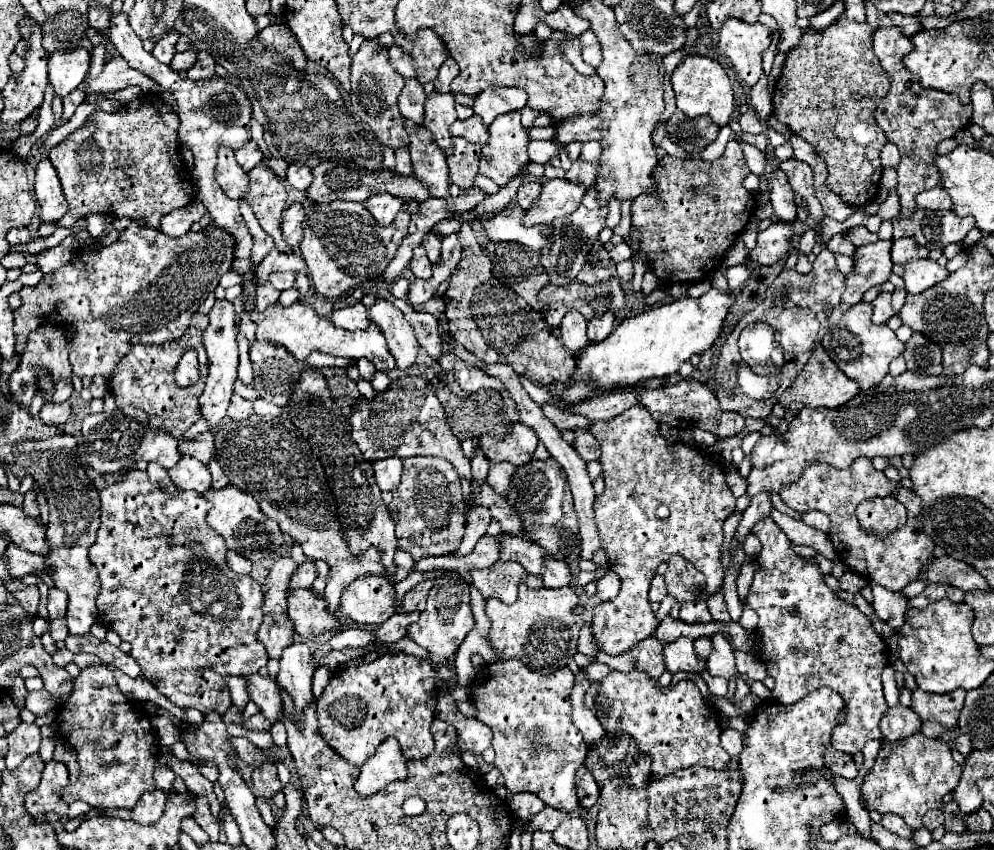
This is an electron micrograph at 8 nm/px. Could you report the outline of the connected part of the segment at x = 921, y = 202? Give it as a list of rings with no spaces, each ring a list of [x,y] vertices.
[[[935,186],[935,188],[925,190],[919,196],[915,196],[915,208],[917,210],[923,210],[923,208],[929,208],[929,210],[947,208],[947,210],[951,210],[951,198],[943,188]]]

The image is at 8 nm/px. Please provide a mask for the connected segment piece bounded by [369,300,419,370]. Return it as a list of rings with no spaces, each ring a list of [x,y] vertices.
[[[379,300],[375,306],[369,308],[369,312],[371,312],[371,320],[383,332],[389,350],[397,362],[397,368],[399,370],[411,368],[417,360],[419,342],[413,326],[405,320],[403,312],[385,300]]]

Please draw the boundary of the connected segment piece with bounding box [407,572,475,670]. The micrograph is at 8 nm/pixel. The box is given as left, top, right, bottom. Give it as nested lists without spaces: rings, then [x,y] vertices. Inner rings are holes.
[[[445,572],[435,578],[435,586],[431,588],[427,598],[427,608],[421,612],[419,620],[407,628],[407,638],[429,652],[429,662],[437,670],[439,664],[445,664],[455,656],[459,644],[465,640],[473,624],[475,620],[469,608],[469,582],[457,572]]]

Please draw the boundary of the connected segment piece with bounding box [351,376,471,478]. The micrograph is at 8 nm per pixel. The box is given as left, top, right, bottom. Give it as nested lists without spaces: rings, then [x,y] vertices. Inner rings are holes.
[[[401,376],[391,382],[391,388],[377,394],[373,400],[359,398],[351,412],[353,440],[359,444],[361,454],[369,460],[381,460],[387,456],[411,458],[411,456],[441,456],[449,460],[461,476],[471,478],[471,464],[461,452],[461,442],[453,436],[445,422],[445,412],[437,396],[427,382],[419,376]]]

